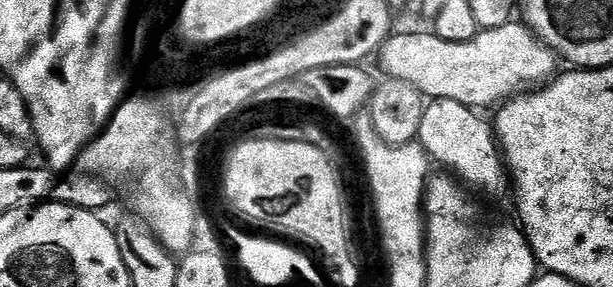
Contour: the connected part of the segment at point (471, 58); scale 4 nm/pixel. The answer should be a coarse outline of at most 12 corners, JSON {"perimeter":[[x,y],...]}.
{"perimeter":[[522,21],[470,42],[391,34],[389,78],[428,99],[493,108],[560,60]]}

